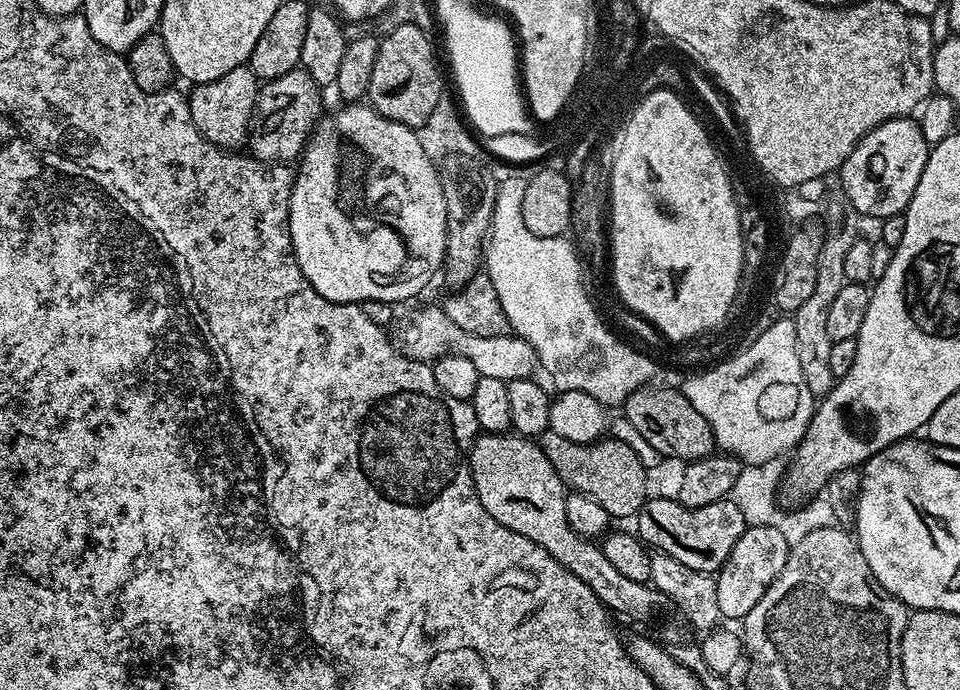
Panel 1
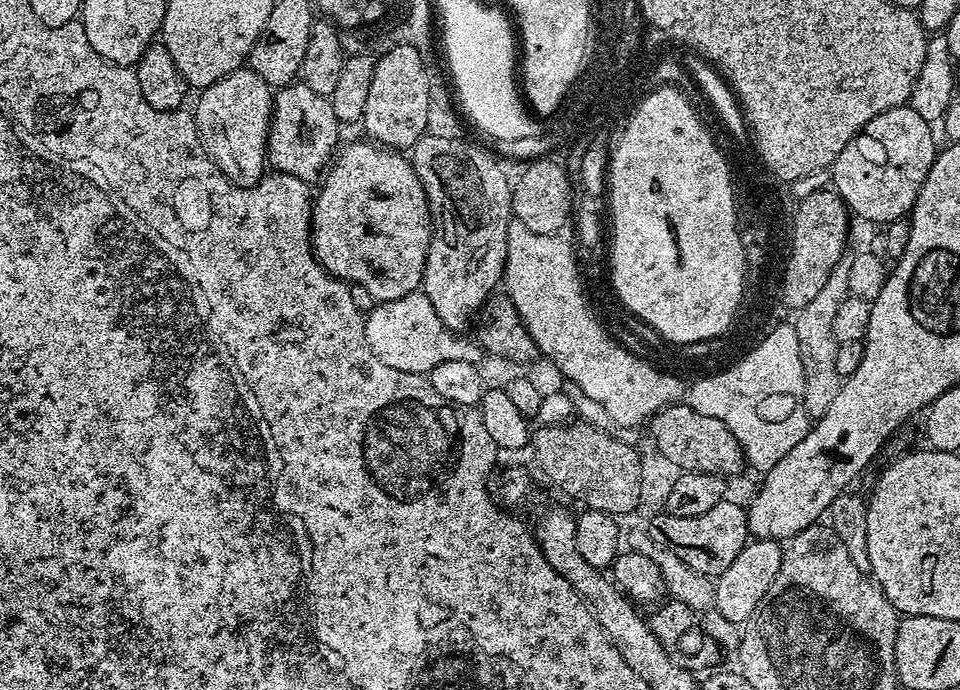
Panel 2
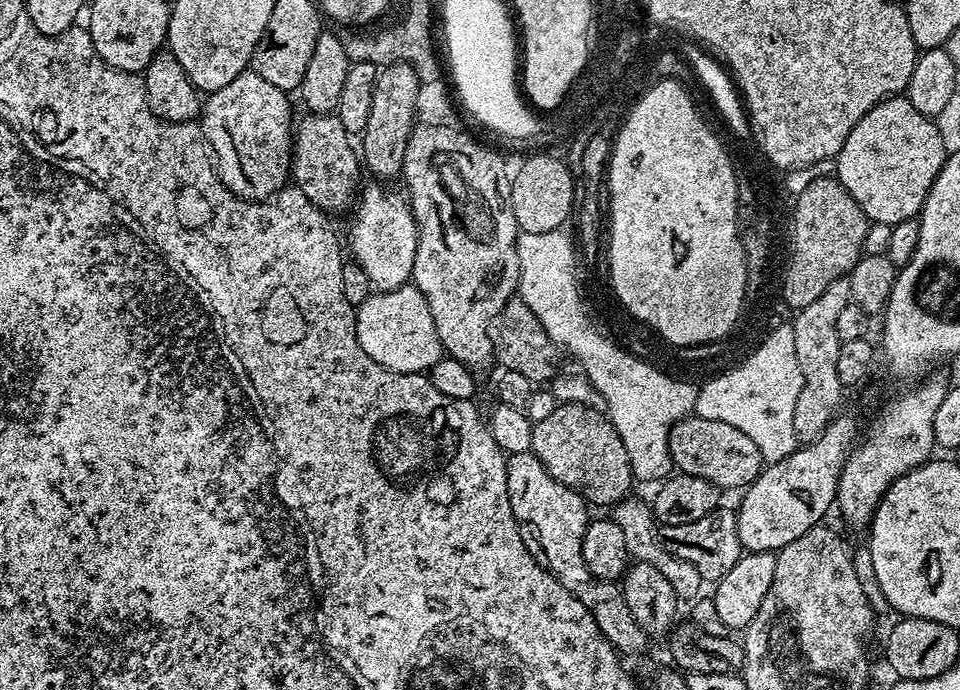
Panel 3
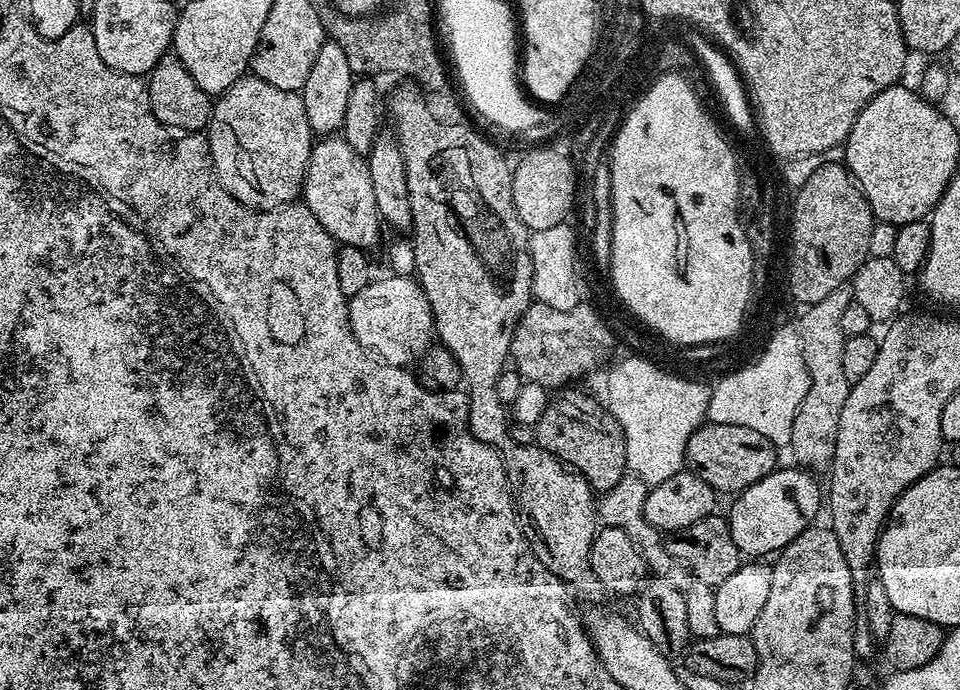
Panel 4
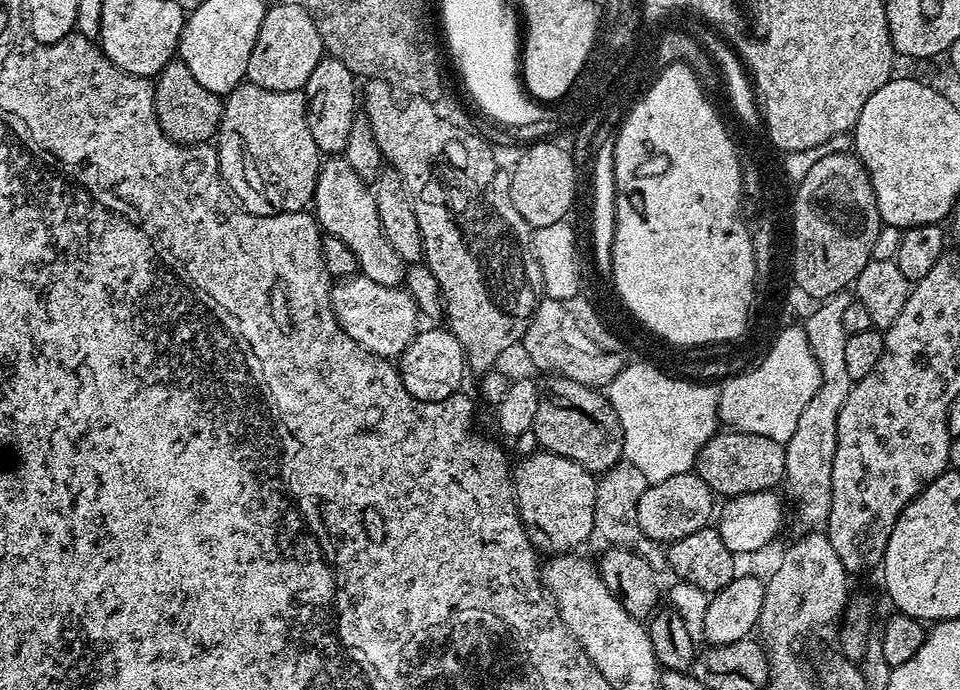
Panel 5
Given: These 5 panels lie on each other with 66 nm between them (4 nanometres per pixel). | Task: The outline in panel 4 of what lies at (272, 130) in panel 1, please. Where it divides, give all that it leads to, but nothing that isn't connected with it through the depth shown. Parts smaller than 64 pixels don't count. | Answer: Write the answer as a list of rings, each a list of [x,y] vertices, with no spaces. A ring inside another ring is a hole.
[[[328,134],[313,143],[312,157],[304,172],[302,203],[322,222],[337,245],[371,250],[380,240],[382,221],[374,202],[374,182],[370,182],[367,159],[356,153],[343,135]]]

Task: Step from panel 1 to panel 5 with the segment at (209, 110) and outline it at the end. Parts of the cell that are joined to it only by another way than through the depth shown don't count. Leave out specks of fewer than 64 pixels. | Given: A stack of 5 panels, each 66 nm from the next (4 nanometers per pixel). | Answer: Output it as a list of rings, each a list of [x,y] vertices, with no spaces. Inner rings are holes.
[[[242,83],[223,97],[224,119],[220,122],[220,129],[214,137],[216,157],[220,163],[220,178],[224,181],[229,193],[238,201],[246,212],[252,212],[255,216],[272,216],[276,212],[303,212],[312,203],[312,191],[316,188],[318,174],[322,167],[322,153],[310,134],[308,125],[308,101],[304,99],[303,91],[299,92],[275,92],[274,90],[262,90],[262,86],[254,86],[250,83]]]

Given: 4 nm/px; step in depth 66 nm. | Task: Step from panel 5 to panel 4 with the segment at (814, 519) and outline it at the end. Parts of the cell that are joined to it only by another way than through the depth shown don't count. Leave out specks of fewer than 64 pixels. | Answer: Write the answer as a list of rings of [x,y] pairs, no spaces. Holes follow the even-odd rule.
[[[847,283],[826,294],[822,302],[807,305],[798,316],[802,358],[808,371],[808,389],[806,398],[802,398],[802,406],[798,406],[798,414],[794,414],[790,451],[796,459],[793,461],[805,470],[827,469],[832,463],[838,438],[838,418],[842,418],[842,406],[846,406],[850,387],[846,373],[842,371],[842,346],[846,338],[842,334],[840,321],[846,306],[853,303],[852,286]]]

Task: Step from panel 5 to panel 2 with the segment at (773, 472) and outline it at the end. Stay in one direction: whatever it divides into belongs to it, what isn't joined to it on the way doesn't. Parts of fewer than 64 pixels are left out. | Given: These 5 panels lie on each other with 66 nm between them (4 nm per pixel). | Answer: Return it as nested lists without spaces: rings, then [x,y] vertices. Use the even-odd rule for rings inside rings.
[[[686,402],[672,404],[656,413],[650,421],[652,440],[656,443],[655,451],[661,456],[670,458],[681,472],[701,472],[731,478],[746,468],[744,451],[730,434],[730,430],[718,418],[710,418],[706,414],[698,414]]]

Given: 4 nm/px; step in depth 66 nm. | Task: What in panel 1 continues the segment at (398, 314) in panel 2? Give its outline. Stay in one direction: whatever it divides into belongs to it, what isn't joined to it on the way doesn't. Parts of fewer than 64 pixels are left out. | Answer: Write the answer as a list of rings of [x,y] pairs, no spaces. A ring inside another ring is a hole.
[[[428,304],[425,308],[416,308],[408,316],[408,321],[400,328],[399,351],[409,360],[435,362],[442,356],[457,356],[474,362],[474,370],[480,377],[510,380],[530,380],[537,375],[538,361],[534,346],[530,342],[509,334],[482,338],[478,334],[466,334],[450,318],[446,318],[443,307]]]

